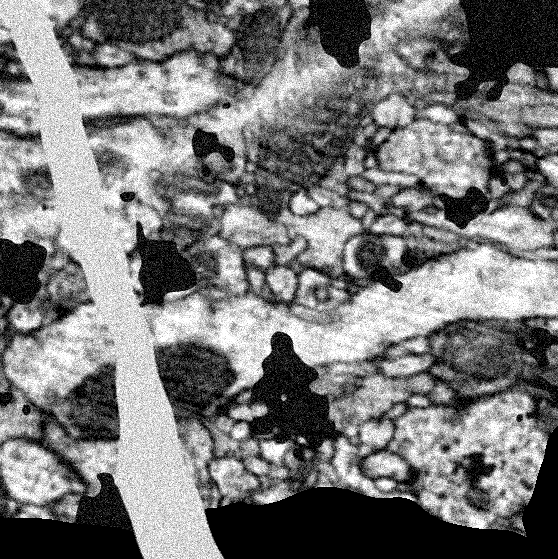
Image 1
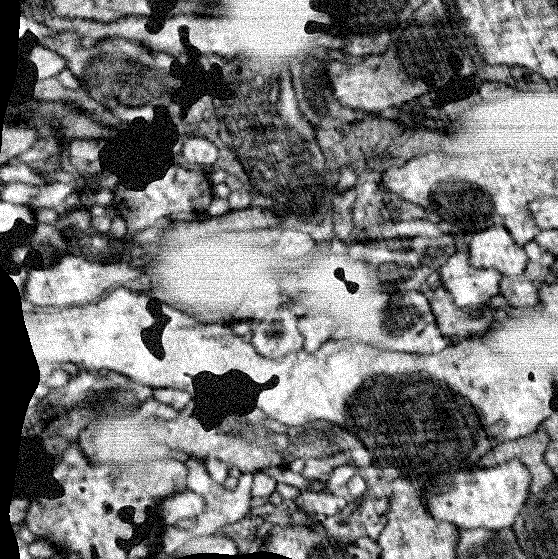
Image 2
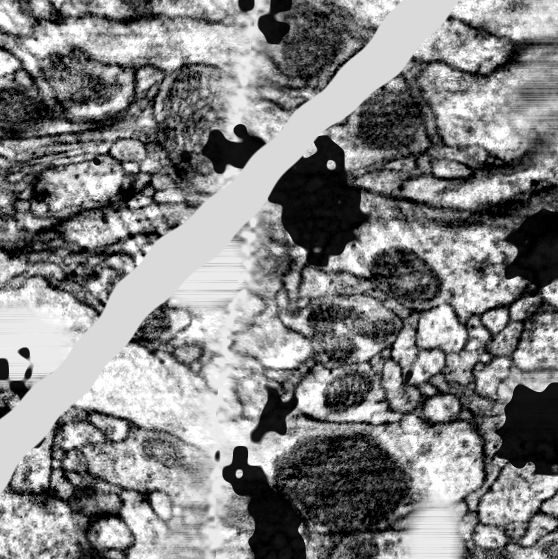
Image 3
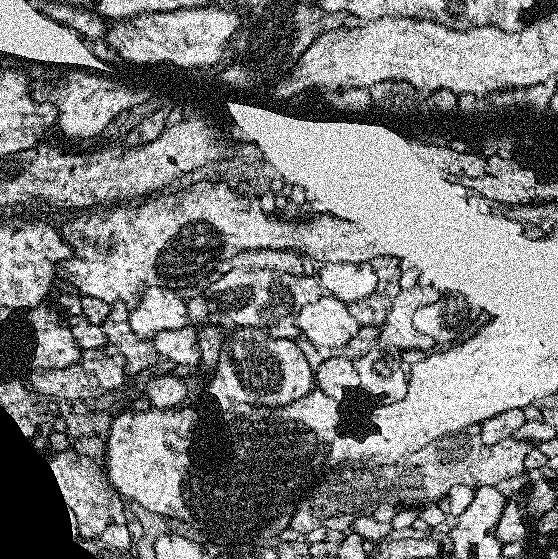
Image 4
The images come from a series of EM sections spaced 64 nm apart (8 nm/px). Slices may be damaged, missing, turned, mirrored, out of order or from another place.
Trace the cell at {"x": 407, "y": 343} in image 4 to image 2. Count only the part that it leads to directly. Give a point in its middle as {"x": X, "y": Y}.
{"x": 262, "y": 296}

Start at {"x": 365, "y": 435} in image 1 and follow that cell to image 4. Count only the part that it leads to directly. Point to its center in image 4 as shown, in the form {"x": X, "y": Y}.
{"x": 461, "y": 499}

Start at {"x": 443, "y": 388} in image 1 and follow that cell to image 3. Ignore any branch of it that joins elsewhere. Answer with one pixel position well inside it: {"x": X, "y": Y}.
{"x": 74, "y": 462}

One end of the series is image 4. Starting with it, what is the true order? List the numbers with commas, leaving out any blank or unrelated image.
4, 3, 2, 1

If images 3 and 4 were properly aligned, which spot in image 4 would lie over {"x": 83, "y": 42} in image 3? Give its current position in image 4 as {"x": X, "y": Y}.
{"x": 499, "y": 64}

